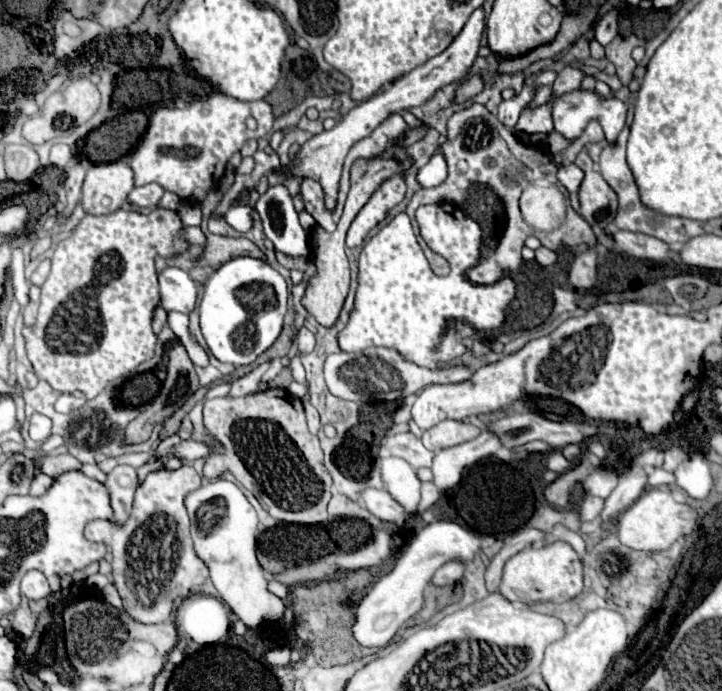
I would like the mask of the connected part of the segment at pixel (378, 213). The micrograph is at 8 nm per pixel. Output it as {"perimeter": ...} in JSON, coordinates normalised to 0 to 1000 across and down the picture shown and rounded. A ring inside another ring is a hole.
{"perimeter":[[[551,252],[551,255],[543,255],[537,263],[532,263],[521,278],[518,284],[504,295],[501,307],[496,307],[496,313],[490,315],[485,333],[482,333],[482,342],[479,342],[479,356],[482,359],[490,359],[490,356],[501,356],[510,336],[532,318],[535,307],[548,298],[562,281],[562,269],[560,269],[560,258]]]}

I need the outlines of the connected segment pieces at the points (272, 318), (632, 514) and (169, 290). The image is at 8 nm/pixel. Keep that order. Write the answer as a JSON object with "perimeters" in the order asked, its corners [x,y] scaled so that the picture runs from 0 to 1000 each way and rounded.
{"perimeters":[[[[332,370],[313,379],[288,402],[277,434],[277,478],[288,507],[305,524],[349,527],[388,486],[396,434],[396,405],[366,376]]],[[[903,706],[889,712],[889,718],[873,735],[867,735],[861,747],[856,747],[856,781],[875,796],[900,796],[900,799],[922,796],[942,776],[956,773],[964,761],[964,753],[967,744],[958,732],[936,726],[931,715],[922,709]]],[[[230,385],[219,397],[222,411],[222,431],[227,449],[247,449],[247,452],[266,452],[271,443],[271,408],[263,402],[260,394],[244,385]]]]}

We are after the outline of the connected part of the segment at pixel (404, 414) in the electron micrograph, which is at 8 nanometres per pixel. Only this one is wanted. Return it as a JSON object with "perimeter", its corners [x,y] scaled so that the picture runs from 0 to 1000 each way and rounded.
{"perimeter":[[[558,585],[558,588],[551,589],[546,596],[544,616],[536,624],[533,631],[537,631],[537,625],[540,625],[540,622],[543,622],[548,614],[562,614],[562,616],[565,616],[568,611],[573,611],[573,608],[571,608],[571,588],[568,586],[565,590],[562,590],[562,588]]]}

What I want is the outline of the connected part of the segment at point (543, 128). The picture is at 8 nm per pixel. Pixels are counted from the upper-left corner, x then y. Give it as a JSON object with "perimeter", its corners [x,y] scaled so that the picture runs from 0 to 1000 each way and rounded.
{"perimeter":[[[748,153],[748,156],[729,156],[729,162],[723,162],[717,179],[712,182],[712,188],[726,191],[729,194],[752,192],[760,195],[767,188],[765,174],[765,153]]]}

